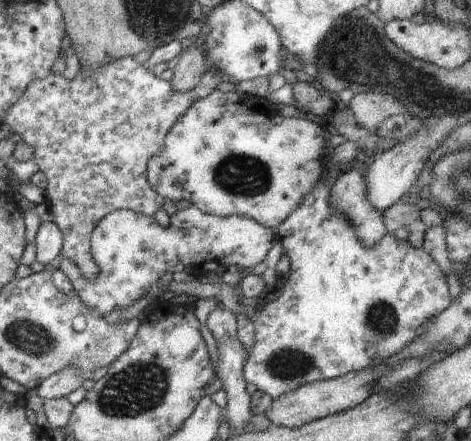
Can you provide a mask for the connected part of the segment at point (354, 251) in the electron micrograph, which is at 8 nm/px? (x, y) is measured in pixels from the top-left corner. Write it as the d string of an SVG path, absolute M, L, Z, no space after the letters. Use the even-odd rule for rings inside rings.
M325 177L316 184L316 187L304 198L299 208L292 212L292 215L280 227L275 229L276 236L282 243L283 250L290 258L291 271L286 282L282 282L281 294L268 305L259 309L259 316L254 323L255 344L251 349L246 365L244 366L244 377L249 384L253 384L257 390L263 391L271 396L272 400L284 397L284 394L291 393L300 388L317 381L335 380L336 378L348 375L352 372L359 372L369 369L369 366L377 366L387 359L400 353L411 341L418 339L426 332L426 327L440 312L443 312L450 304L449 293L445 275L440 268L431 260L431 257L421 247L413 247L406 240L396 239L392 233L385 233L384 237L372 247L363 246L355 227L348 221L348 216L343 215L332 206L331 186L334 181ZM367 345L376 345L375 353L367 356Z

